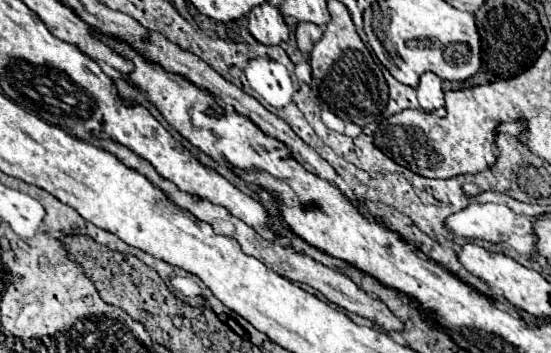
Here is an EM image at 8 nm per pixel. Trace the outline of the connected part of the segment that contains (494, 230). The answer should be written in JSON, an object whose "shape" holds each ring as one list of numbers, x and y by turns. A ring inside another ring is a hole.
{"shape":[[470,204,468,208,452,214,446,226,466,238,480,238,488,242,502,242,510,234,532,234,534,222,526,216,514,214,508,206,500,204]]}

